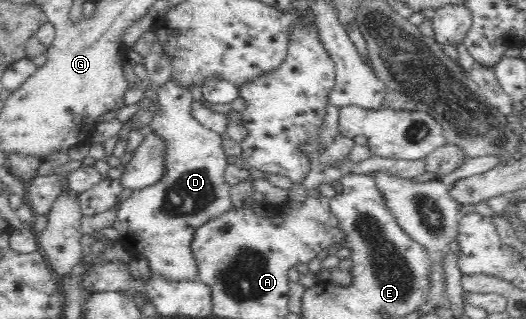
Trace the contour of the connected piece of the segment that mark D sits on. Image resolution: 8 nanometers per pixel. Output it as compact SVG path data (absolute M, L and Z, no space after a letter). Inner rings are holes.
M169 79L167 83L164 83L157 89L158 103L160 104L159 111L153 116L150 125L147 127L146 131L155 133L159 135L160 139L165 141L167 144L167 157L165 157L165 175L161 181L157 181L155 185L145 187L140 190L133 190L131 196L119 205L115 221L113 222L113 227L118 231L117 241L121 243L122 247L129 251L132 257L146 257L151 276L159 275L165 277L168 281L197 281L196 275L198 272L197 262L195 261L195 256L191 251L191 242L194 238L195 231L198 227L201 227L207 220L213 219L214 217L219 217L220 215L226 214L229 209L233 207L231 203L231 198L229 198L229 190L232 186L225 180L225 169L228 166L227 156L225 156L225 151L223 150L222 138L219 133L212 131L211 129L205 128L201 123L199 123L195 116L192 114L193 97L191 96L191 90L185 89L180 85L177 85L172 79Z

